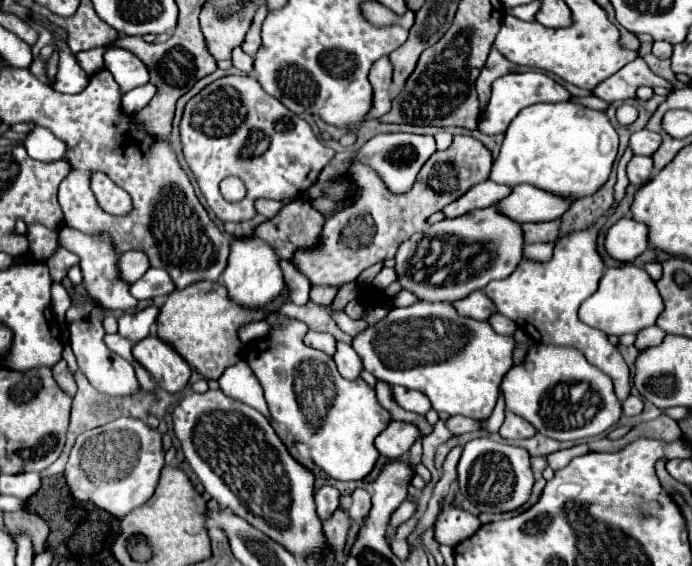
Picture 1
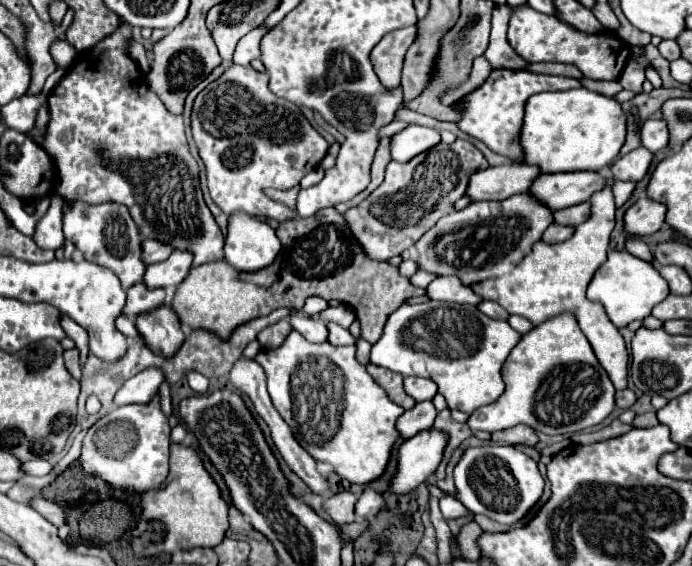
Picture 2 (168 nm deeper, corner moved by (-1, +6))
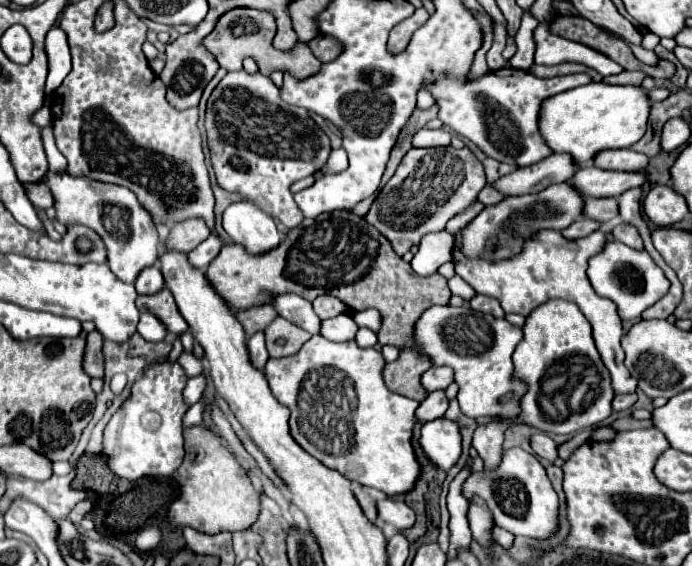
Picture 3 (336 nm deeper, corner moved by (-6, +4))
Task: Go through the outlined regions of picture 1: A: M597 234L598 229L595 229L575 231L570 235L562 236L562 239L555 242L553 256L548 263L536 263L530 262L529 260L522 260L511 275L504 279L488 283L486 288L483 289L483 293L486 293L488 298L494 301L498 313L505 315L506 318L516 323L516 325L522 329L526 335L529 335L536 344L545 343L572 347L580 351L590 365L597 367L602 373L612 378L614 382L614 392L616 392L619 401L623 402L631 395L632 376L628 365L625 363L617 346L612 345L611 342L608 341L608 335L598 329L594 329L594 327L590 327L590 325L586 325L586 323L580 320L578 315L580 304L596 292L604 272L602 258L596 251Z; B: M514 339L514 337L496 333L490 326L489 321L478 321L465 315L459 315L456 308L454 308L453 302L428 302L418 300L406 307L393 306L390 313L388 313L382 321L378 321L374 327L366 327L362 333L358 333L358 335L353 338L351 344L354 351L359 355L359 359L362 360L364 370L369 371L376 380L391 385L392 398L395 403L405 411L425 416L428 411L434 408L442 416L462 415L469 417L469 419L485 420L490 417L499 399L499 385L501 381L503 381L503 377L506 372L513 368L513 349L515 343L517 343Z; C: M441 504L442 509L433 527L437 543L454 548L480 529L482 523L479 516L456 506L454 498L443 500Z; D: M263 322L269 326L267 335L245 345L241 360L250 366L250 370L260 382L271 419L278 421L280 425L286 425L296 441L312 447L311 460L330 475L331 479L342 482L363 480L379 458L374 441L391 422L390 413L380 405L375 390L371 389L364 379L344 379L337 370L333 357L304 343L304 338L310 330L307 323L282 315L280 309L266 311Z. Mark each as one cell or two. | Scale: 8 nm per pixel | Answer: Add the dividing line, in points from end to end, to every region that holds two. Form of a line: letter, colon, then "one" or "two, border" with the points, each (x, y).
A: one
B: two, border (391, 387), (401, 385), (419, 390), (432, 407)
C: one
D: one

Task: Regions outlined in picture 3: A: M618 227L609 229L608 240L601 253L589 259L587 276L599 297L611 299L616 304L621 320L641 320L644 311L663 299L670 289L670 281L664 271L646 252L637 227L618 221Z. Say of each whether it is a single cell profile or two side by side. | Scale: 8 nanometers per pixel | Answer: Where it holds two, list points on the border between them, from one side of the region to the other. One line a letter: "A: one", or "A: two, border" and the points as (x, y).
A: two, border (610, 237), (614, 237), (631, 248), (644, 250)

